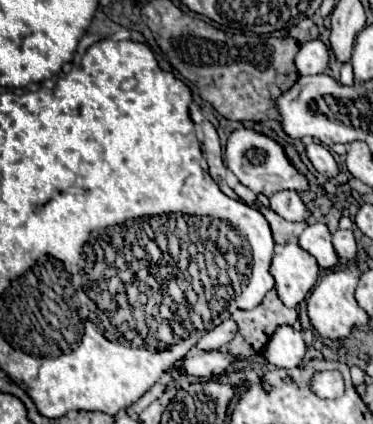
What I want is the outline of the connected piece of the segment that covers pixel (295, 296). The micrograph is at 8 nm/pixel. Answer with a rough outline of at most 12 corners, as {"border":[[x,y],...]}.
{"border":[[297,242],[276,244],[271,262],[283,304],[315,286],[319,264]]}

